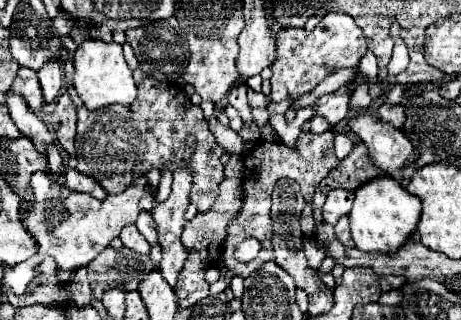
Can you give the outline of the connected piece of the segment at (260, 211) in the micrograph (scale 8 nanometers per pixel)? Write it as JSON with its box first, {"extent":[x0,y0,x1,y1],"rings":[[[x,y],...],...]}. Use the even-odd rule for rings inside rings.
{"extent":[223,132,339,278],"rings":[[[301,132],[301,136],[295,140],[295,148],[285,146],[281,140],[261,140],[255,144],[255,150],[251,148],[249,152],[243,154],[243,208],[239,208],[237,218],[233,218],[227,224],[227,238],[225,238],[225,246],[223,246],[223,260],[225,266],[241,276],[247,278],[249,274],[253,274],[255,270],[259,270],[259,266],[263,266],[263,262],[267,260],[275,260],[273,258],[273,222],[271,222],[271,192],[273,192],[273,184],[279,178],[289,178],[295,180],[297,184],[301,184],[301,194],[307,202],[313,200],[313,194],[319,186],[319,182],[339,164],[335,150],[333,150],[333,142],[335,142],[335,134],[323,132],[323,134],[313,134],[313,132]],[[245,238],[257,238],[261,242],[261,250],[259,256],[253,262],[241,264],[235,260],[233,252],[237,248],[239,242],[243,242]]]}

